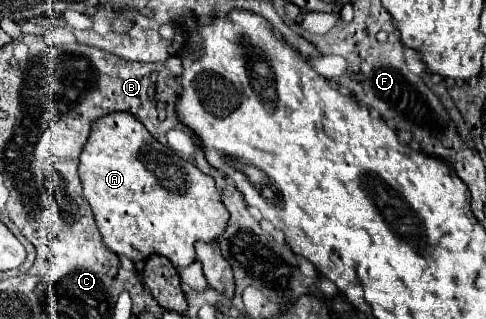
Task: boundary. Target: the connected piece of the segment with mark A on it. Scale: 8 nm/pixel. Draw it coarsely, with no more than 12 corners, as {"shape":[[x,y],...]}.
{"shape":[[130,113],[80,181],[102,243],[178,269],[230,219],[214,179]]}

